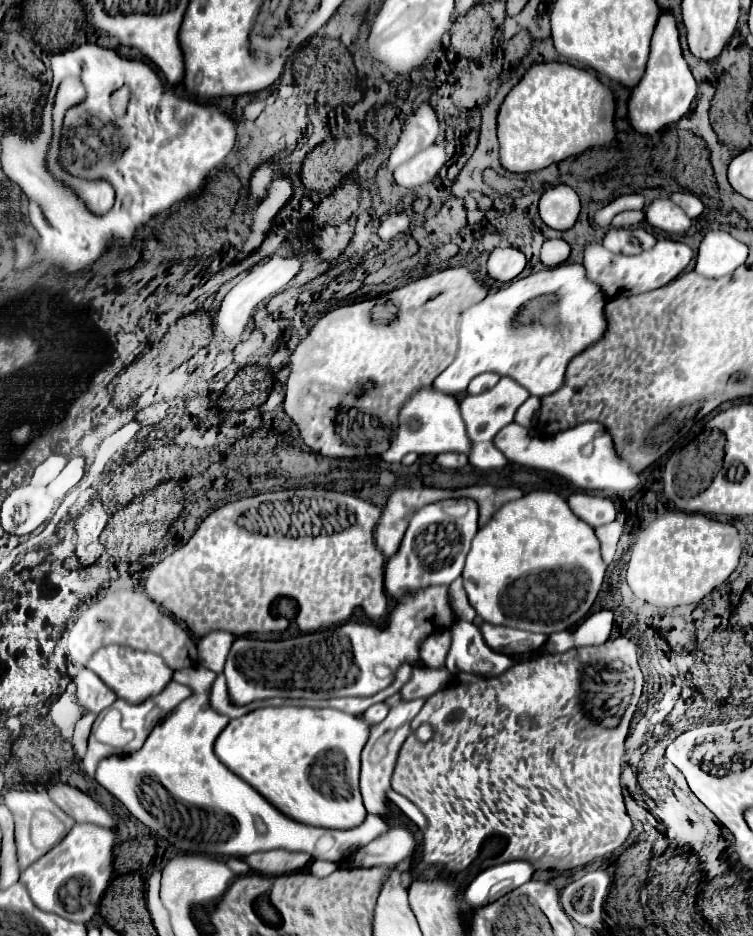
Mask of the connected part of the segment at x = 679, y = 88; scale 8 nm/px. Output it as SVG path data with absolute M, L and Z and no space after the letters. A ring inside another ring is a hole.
M663 10L655 32L651 40L651 54L647 60L647 68L639 84L633 88L631 98L629 98L629 122L631 126L641 132L641 134L653 134L667 124L673 124L685 116L689 110L693 98L695 98L695 88L697 82L691 76L691 70L683 58L681 46L679 46L679 32L675 18L669 10Z

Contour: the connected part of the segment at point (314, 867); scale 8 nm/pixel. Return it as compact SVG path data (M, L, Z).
M311 862L311 866L309 866L309 872L313 874L313 876L317 876L317 878L323 878L323 876L327 876L327 874L331 874L333 872L333 866L331 866L331 862Z

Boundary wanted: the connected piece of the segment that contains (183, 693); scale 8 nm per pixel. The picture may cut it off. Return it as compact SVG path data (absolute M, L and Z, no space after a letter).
M169 682L169 686L157 694L147 698L141 704L127 704L125 700L117 700L113 708L117 708L123 714L123 728L131 728L135 732L135 740L131 742L131 752L139 750L149 736L149 732L155 728L159 720L163 720L175 706L179 706L187 696L191 696L191 688L179 682Z

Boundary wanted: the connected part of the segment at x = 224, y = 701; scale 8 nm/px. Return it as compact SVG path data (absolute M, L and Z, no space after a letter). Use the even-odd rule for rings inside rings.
M219 674L215 678L215 682L211 684L209 704L215 712L229 716L229 696L227 696L227 686L225 686L225 680L223 680L223 674Z

